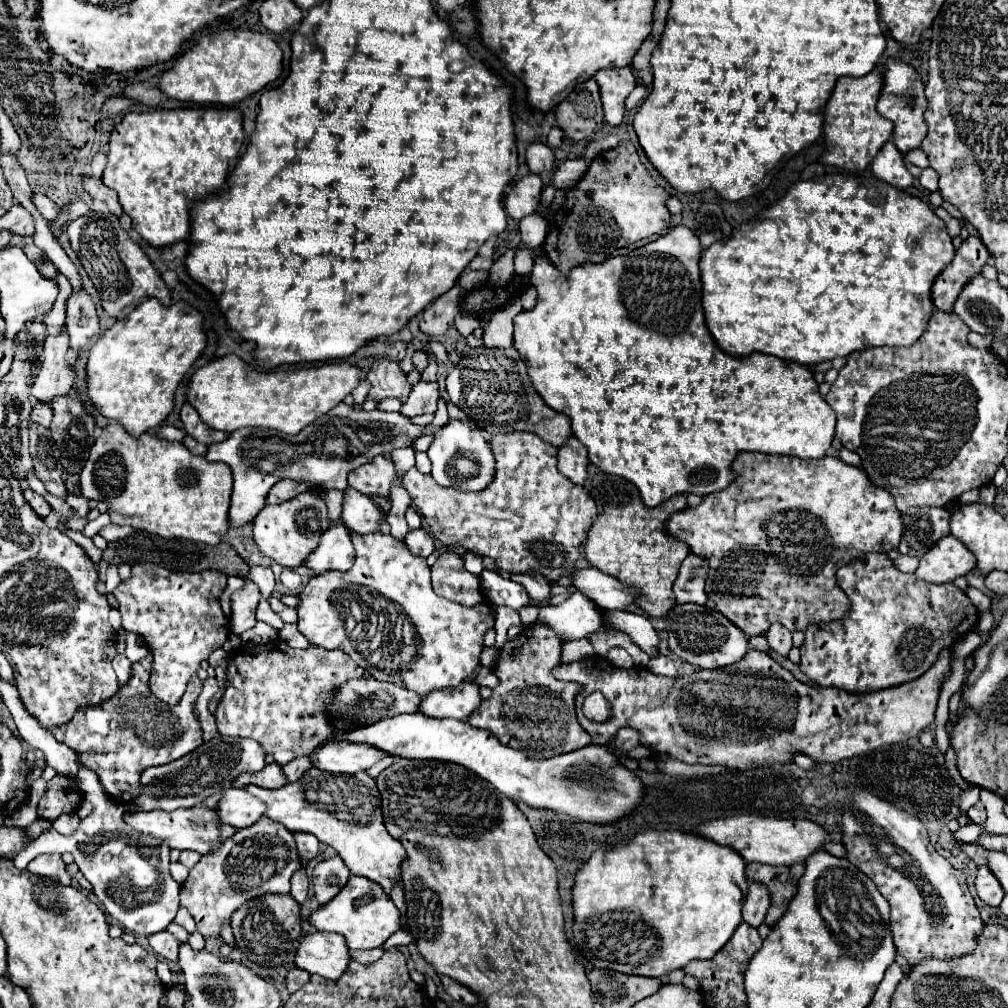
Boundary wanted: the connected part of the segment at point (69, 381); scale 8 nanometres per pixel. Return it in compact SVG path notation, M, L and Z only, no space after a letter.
M67 330L59 336L49 336L43 346L43 364L31 386L31 396L37 402L51 404L55 396L69 394L73 386L73 370L65 364L65 352L69 348Z

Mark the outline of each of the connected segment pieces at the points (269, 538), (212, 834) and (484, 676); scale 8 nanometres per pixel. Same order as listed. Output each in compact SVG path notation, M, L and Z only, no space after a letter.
M301 492L283 504L267 504L253 522L253 540L265 558L287 568L297 568L305 562L311 550L317 548L319 538L327 528L327 508L323 498L311 492Z
M203 804L187 808L187 810L173 810L173 812L165 812L165 810L133 812L133 814L125 814L123 818L135 830L139 830L143 834L153 834L155 838L167 842L169 848L193 850L193 852L199 852L201 856L215 852L215 848L219 848L221 840L227 840L237 832L237 828L231 828L231 826L219 822L215 808L207 808Z
M486 667L481 669L479 675L474 681L479 686L489 687L491 689L494 689L499 684L499 679L491 670L488 670Z

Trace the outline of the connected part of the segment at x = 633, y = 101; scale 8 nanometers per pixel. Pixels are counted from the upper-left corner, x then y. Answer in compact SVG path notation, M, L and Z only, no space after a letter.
M641 82L629 96L627 96L627 110L635 110L635 106L645 98L647 94L647 86Z

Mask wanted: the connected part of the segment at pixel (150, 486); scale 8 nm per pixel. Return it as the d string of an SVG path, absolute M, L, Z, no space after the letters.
M109 424L103 428L81 472L81 494L87 500L105 502L113 524L145 530L165 540L193 540L211 546L219 544L223 534L229 530L231 490L233 478L227 464L207 462L203 456L191 454L183 444L161 440L159 436L149 432L141 434L139 440L135 440L119 424Z

